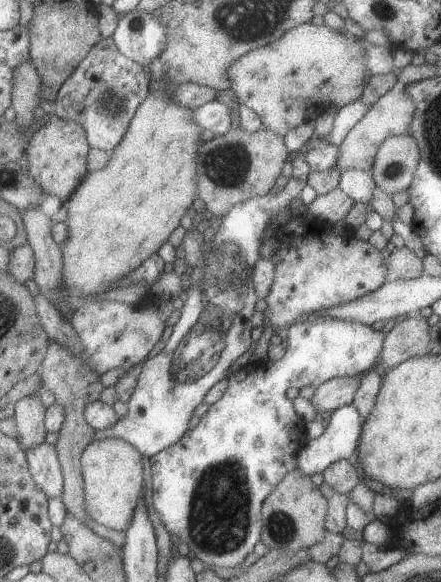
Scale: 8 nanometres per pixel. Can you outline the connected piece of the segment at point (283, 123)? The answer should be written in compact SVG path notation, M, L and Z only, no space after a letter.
M301 23L286 31L280 39L253 49L230 63L230 67L226 69L230 79L230 91L234 93L239 105L250 107L258 115L262 127L284 137L302 121L308 121L310 117L318 117L324 113L328 105L341 108L359 99L364 86L372 77L364 67L364 50L365 44L350 33L340 33L325 23Z

